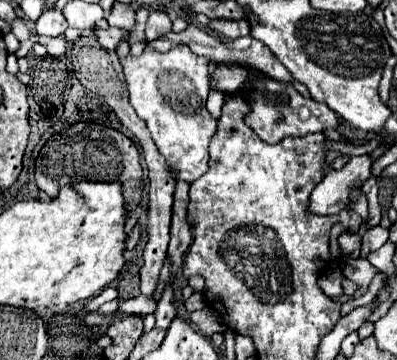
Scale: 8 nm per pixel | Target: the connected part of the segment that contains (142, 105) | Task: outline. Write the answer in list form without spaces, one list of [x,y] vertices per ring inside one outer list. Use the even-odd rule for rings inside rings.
[[[179,44],[163,54],[147,48],[137,58],[123,58],[121,64],[131,106],[139,118],[147,122],[159,152],[175,170],[175,178],[189,184],[195,182],[209,168],[209,144],[219,124],[217,118],[211,116],[205,108],[211,90],[209,60],[193,54],[189,46]]]

